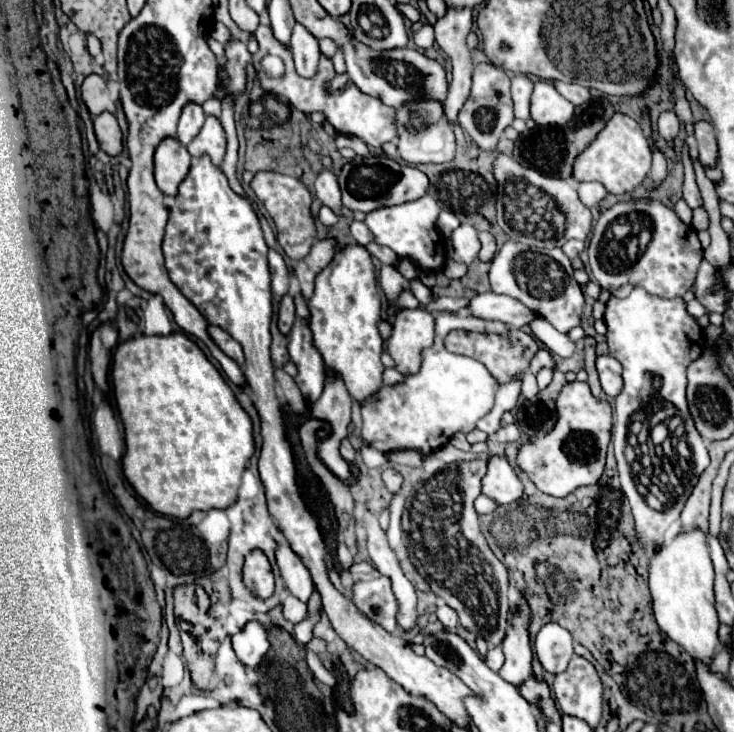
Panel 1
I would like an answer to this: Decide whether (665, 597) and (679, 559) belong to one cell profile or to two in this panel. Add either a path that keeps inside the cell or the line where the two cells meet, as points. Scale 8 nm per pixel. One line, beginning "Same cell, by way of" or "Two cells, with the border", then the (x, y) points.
Same cell, by way of (672, 578)

